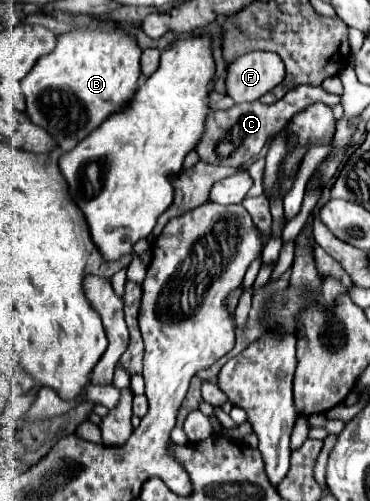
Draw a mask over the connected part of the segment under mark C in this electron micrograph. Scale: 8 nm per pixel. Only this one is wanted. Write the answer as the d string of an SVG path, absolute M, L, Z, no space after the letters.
M294 86L282 100L278 100L270 106L256 100L256 102L236 104L230 110L210 112L208 122L204 126L204 138L200 138L200 142L196 144L196 152L198 152L200 160L204 160L204 162L240 168L242 164L256 158L262 152L262 148L266 146L266 142L270 142L278 134L286 132L294 114L306 110L310 104L316 104L316 102L324 102L326 106L334 108L340 102L340 98L334 94L328 94L324 88Z

